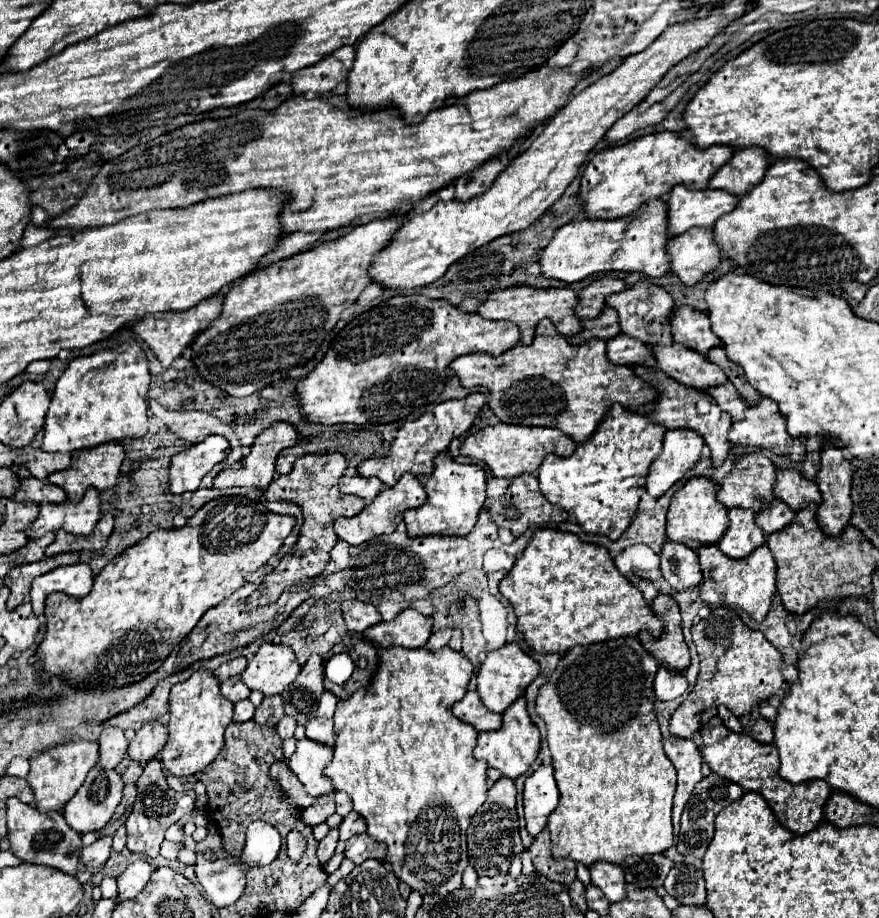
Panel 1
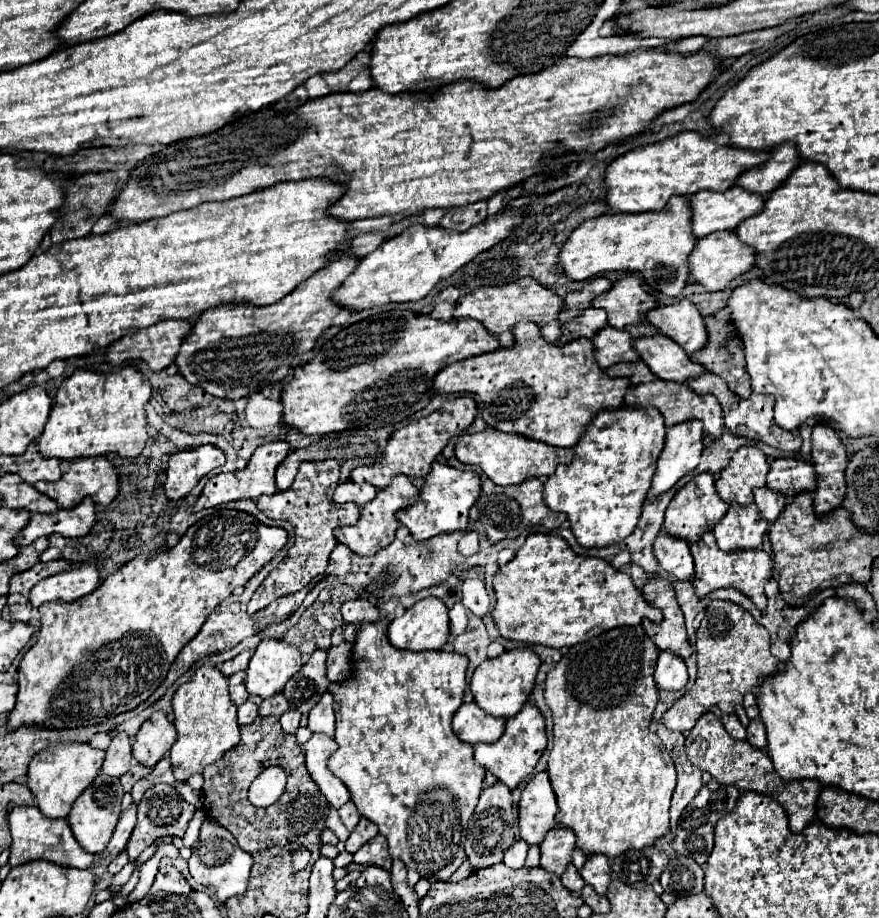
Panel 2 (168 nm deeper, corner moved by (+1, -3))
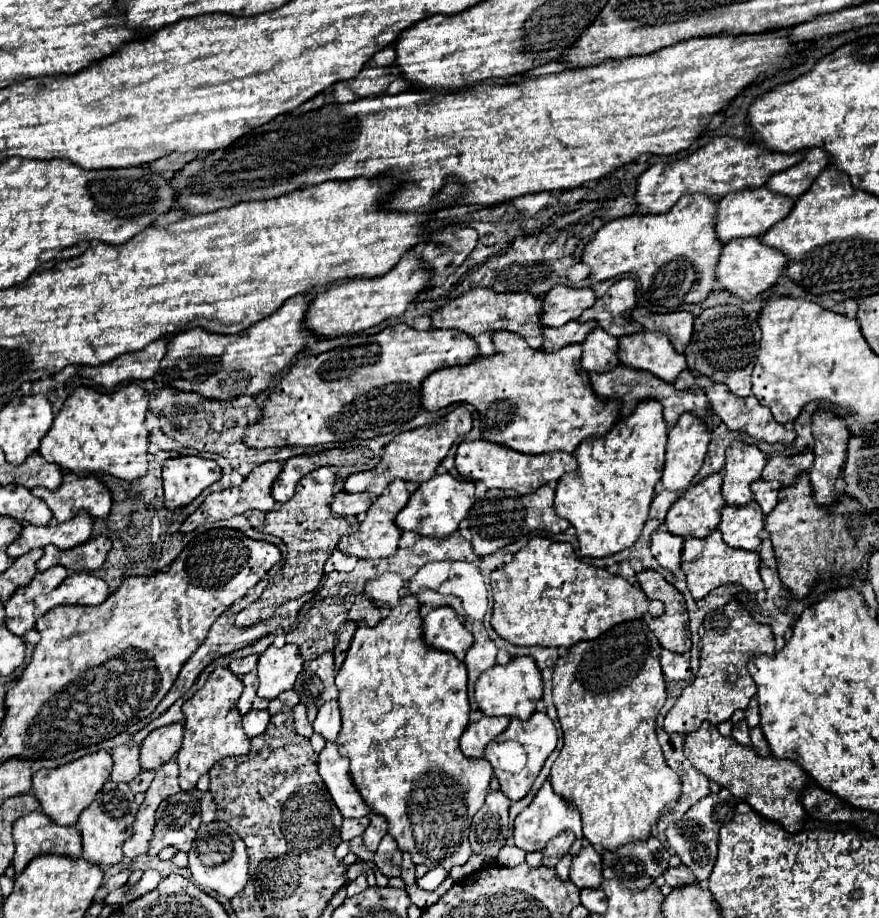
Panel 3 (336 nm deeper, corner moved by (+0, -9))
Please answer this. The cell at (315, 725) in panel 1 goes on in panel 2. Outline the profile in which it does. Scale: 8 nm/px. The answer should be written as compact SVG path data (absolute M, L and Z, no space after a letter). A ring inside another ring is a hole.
M324 693L322 699L318 701L318 705L310 711L310 721L308 721L308 729L314 733L326 733L326 735L334 735L334 697L332 693Z

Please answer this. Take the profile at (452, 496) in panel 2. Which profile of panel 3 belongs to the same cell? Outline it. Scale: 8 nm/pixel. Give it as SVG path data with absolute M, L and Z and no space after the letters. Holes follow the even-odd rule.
M449 473L433 475L429 481L421 483L419 489L411 495L405 509L395 517L395 523L403 531L413 531L425 537L445 539L445 537L451 537L459 529L459 523L467 517L473 503L475 503L475 483L473 481L461 481Z

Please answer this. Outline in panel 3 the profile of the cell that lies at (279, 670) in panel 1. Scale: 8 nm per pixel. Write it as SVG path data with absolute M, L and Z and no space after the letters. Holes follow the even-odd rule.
M287 643L281 649L269 645L257 663L257 677L259 677L257 695L271 701L279 693L293 689L301 669L303 659L297 645Z

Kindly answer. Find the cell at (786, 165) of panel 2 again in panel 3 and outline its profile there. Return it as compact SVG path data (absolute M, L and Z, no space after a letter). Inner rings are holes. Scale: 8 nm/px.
M807 149L805 153L807 155L797 165L771 175L765 187L789 199L803 195L809 189L811 181L829 165L827 153L823 153L823 149Z

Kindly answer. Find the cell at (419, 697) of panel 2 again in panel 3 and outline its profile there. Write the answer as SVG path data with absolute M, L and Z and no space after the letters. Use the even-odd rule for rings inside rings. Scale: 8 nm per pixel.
M405 595L397 607L391 609L391 613L379 621L379 625L375 627L367 627L367 625L359 625L355 631L355 637L351 641L351 647L347 651L347 657L343 661L341 671L335 677L335 685L339 689L339 707L341 707L341 731L337 737L337 745L339 745L339 753L343 757L347 757L351 761L349 765L349 773L353 779L355 789L361 793L361 797L365 799L367 807L375 813L375 815L383 815L387 819L389 825L389 835L397 841L399 851L407 851L411 855L413 865L427 865L429 869L441 865L445 871L451 871L455 865L463 865L467 863L467 859L473 855L471 847L469 847L469 825L473 819L473 813L483 805L487 789L489 789L489 781L493 777L493 769L485 759L471 759L465 757L459 749L459 737L465 731L467 723L469 723L469 701L467 701L467 669L463 665L463 661L459 661L455 655L449 655L445 651L435 651L433 647L427 647L421 639L421 617L419 617L419 603L413 595Z

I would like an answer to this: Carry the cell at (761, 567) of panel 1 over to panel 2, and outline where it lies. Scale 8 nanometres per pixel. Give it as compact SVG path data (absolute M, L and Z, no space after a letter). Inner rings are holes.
M712 531L702 535L702 539L698 543L690 543L690 551L694 557L694 565L696 565L696 569L694 569L696 573L692 579L696 597L706 597L708 593L722 589L722 587L734 587L734 589L740 589L746 597L750 597L758 609L766 609L764 583L770 579L770 573L772 573L772 559L766 551L762 551L762 549L722 551L722 549L718 549Z

